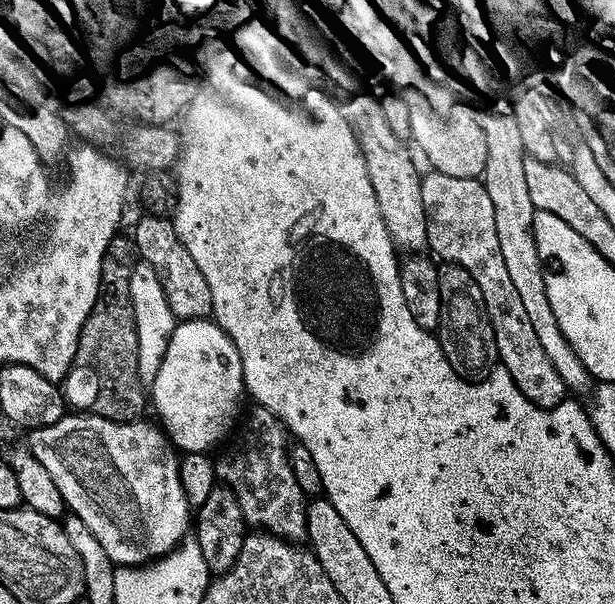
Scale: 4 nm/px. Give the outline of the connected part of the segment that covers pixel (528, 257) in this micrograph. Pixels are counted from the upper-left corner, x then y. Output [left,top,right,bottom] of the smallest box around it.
[479,96,593,393]

